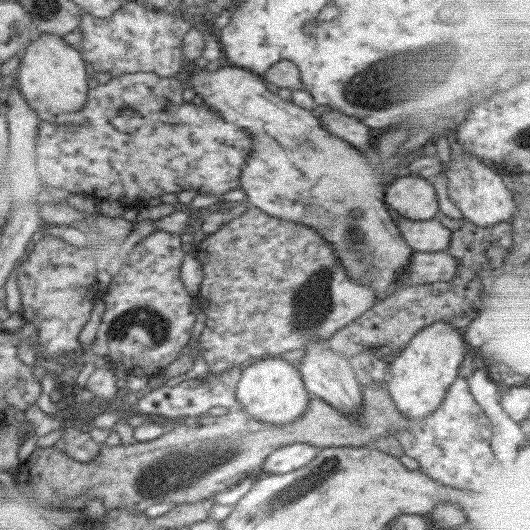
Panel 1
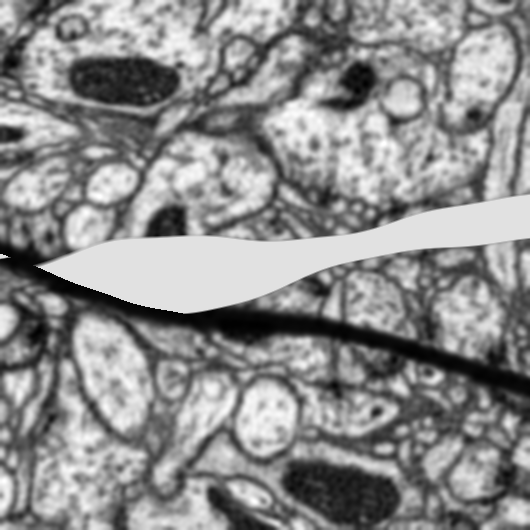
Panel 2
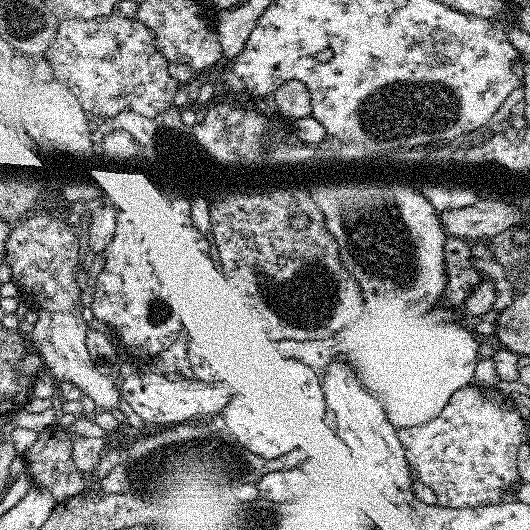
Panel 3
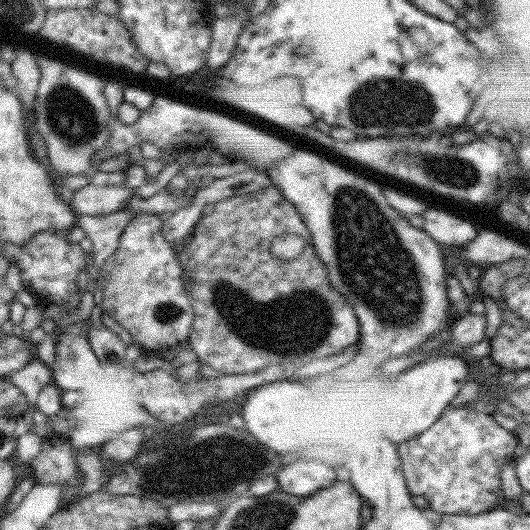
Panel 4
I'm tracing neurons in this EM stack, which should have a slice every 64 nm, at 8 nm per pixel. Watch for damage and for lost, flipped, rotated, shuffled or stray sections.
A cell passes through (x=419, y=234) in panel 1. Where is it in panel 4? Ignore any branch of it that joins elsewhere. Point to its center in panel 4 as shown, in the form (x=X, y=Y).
(x=444, y=225)

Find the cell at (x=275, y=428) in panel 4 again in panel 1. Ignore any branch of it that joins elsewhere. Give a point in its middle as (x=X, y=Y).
(x=269, y=387)

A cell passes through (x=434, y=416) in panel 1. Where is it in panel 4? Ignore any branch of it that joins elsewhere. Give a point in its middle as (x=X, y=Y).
(x=456, y=462)

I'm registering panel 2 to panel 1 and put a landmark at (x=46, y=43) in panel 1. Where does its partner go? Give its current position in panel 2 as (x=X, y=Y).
(x=497, y=22)

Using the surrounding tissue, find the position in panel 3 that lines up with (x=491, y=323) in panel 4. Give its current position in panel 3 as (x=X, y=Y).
(x=493, y=300)

